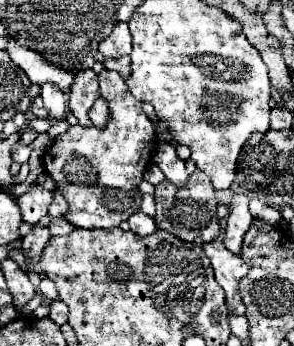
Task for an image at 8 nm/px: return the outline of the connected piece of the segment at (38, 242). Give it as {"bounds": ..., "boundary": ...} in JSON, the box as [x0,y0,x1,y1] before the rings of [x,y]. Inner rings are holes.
{"bounds":[22,225,50,259],"boundary":[[[34,225],[32,231],[22,239],[22,253],[26,253],[32,259],[38,259],[44,251],[44,243],[48,243],[48,239],[50,239],[48,229]]]}

